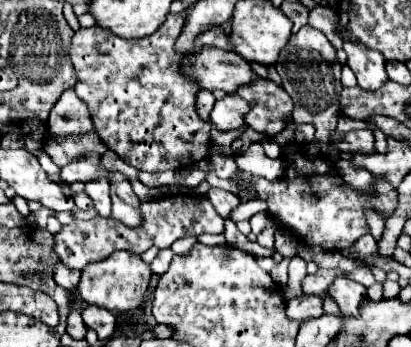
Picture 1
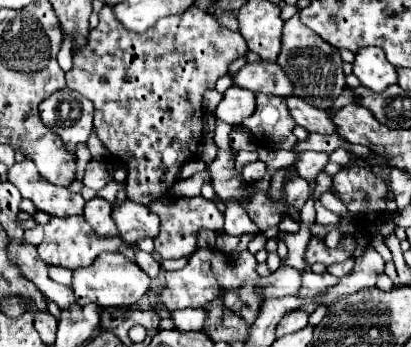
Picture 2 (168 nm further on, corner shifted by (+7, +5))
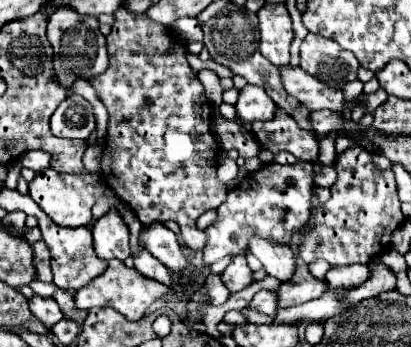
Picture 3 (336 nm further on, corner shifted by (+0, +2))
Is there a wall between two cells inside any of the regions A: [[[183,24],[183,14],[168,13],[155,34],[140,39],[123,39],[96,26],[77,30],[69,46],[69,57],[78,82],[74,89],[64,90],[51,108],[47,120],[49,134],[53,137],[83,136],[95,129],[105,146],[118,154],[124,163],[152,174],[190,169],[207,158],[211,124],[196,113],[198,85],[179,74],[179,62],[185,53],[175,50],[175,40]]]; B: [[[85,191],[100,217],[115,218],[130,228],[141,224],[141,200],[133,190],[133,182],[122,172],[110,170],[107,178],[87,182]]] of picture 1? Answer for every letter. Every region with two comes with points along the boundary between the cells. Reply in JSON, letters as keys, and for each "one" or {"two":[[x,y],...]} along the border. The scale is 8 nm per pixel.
{"A":{"two":[[74,89],[75,94],[86,105],[94,128]]},"B":{"two":[[107,178],[110,197],[111,216]]}}

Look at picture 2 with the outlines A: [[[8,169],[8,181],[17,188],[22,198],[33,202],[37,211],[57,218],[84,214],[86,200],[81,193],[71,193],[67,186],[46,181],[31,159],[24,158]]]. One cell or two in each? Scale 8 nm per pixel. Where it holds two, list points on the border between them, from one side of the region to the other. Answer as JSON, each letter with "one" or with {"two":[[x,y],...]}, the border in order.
{"A":"one"}

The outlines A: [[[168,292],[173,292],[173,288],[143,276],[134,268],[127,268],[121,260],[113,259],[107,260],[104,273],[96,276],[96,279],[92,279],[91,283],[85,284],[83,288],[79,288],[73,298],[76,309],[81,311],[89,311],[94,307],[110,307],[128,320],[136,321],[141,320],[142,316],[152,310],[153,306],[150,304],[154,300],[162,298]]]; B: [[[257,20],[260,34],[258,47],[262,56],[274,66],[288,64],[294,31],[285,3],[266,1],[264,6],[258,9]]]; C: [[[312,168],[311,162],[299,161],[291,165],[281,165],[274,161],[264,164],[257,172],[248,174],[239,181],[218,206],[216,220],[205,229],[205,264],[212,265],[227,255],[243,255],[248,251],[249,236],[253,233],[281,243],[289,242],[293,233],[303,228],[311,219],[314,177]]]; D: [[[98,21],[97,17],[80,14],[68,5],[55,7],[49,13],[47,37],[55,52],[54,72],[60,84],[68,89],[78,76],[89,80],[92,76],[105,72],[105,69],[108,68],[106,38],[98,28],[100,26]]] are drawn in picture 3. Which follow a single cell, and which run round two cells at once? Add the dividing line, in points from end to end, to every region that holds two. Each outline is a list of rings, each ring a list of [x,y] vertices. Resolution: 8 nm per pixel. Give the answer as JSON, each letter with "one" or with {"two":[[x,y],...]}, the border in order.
{"A":"one","B":"one","C":"one","D":"one"}

